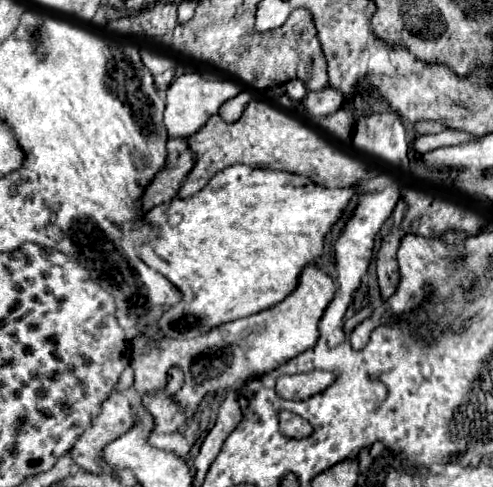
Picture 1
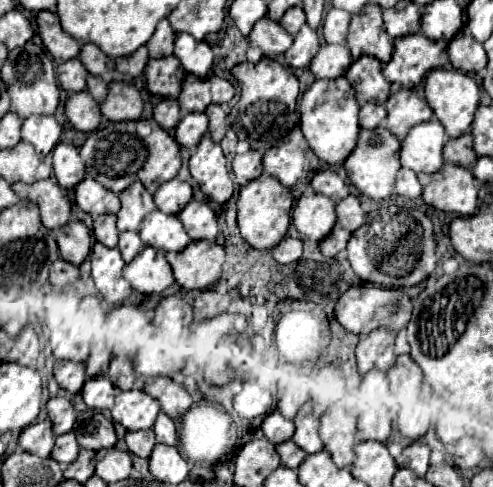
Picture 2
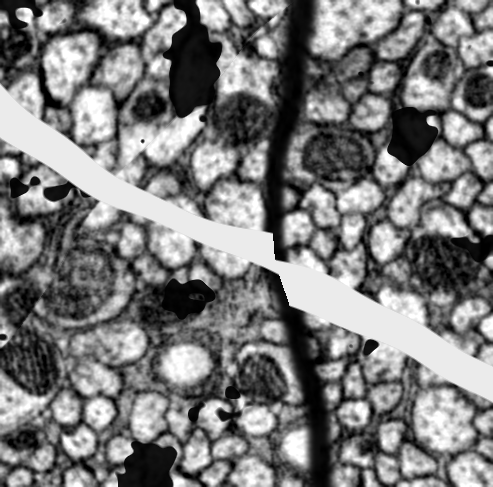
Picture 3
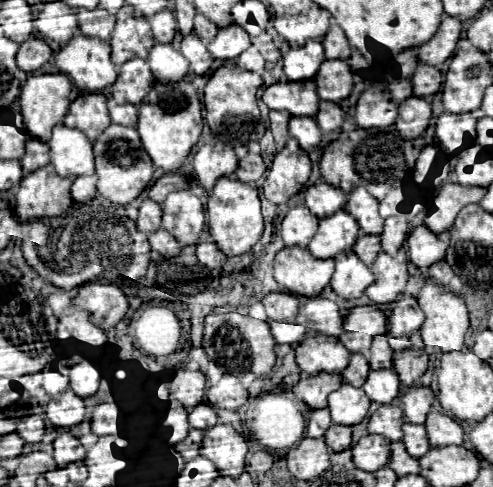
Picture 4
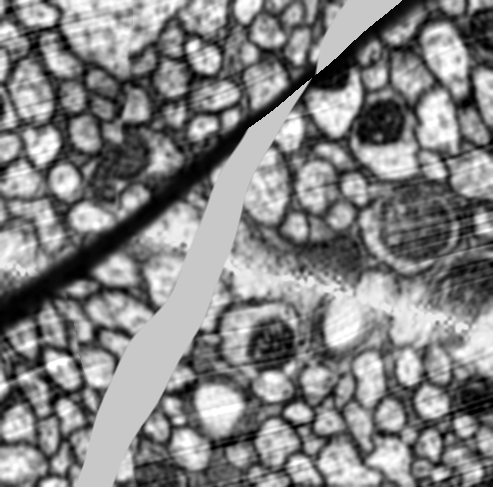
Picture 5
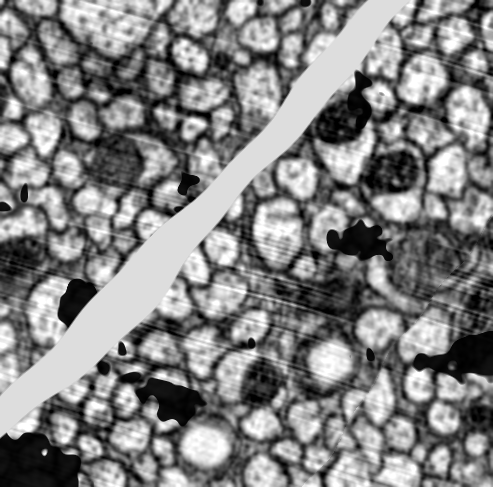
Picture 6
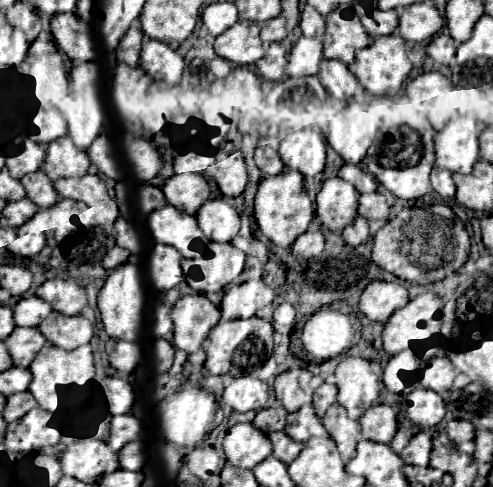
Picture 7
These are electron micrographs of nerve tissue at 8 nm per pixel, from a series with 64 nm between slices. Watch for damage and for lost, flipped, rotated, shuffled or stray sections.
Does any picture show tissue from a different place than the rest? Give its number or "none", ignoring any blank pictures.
1

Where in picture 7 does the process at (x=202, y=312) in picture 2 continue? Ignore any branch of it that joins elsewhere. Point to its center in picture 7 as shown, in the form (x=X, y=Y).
(x=243, y=301)

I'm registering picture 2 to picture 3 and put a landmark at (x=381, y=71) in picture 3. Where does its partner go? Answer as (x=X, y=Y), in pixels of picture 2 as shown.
(x=75, y=69)

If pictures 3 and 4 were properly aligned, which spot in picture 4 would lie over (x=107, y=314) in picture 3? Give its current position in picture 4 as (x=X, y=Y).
(x=94, y=274)

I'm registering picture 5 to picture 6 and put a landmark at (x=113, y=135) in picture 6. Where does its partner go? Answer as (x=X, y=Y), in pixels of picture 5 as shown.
(x=116, y=150)

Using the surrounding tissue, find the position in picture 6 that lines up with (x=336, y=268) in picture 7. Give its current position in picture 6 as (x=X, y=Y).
(x=332, y=291)

